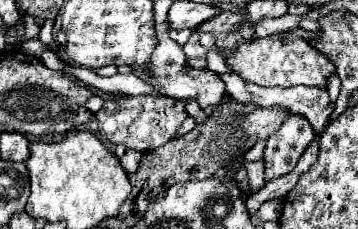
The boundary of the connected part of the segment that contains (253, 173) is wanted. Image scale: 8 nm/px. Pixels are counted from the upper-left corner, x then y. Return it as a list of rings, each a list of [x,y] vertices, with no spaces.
[[[259,160],[259,162],[245,162],[245,170],[247,170],[247,180],[249,180],[249,186],[247,190],[241,192],[241,198],[247,200],[249,194],[255,190],[255,188],[261,188],[265,184],[265,162]]]

